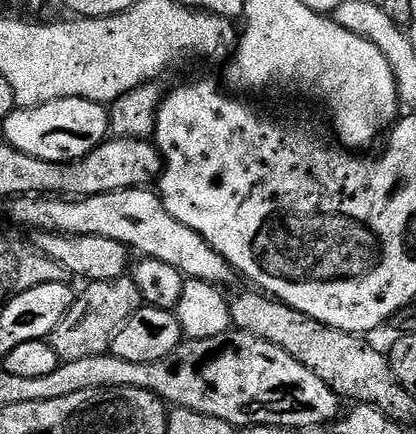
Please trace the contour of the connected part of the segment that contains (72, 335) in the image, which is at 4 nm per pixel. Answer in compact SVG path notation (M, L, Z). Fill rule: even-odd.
M129 276L107 282L90 281L84 288L86 289L82 293L79 292L74 297L71 310L60 320L49 339L58 359L63 362L104 355L110 349L113 333L131 313L140 309L143 302L136 284Z

